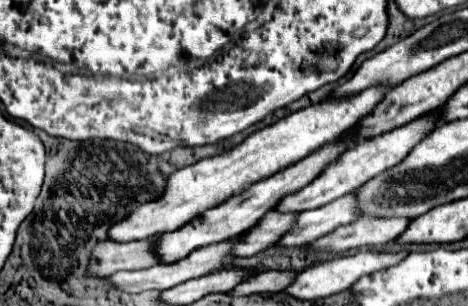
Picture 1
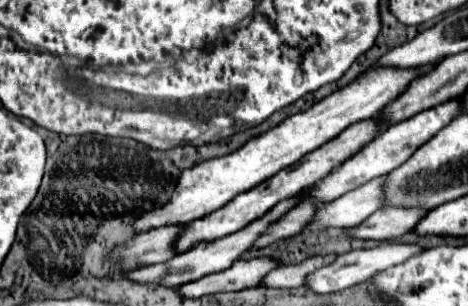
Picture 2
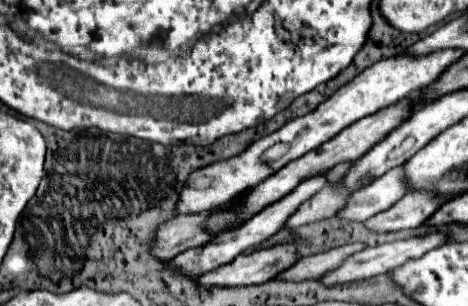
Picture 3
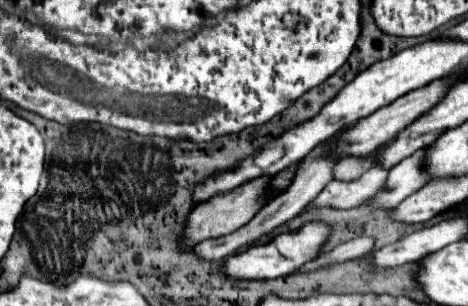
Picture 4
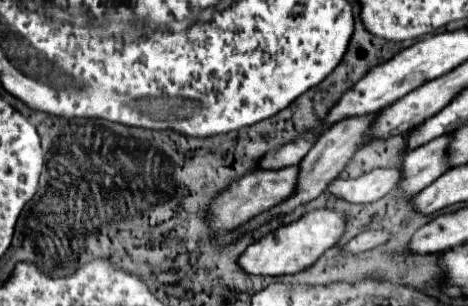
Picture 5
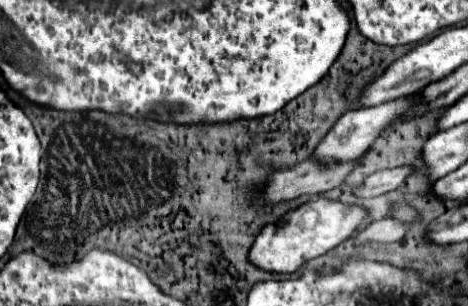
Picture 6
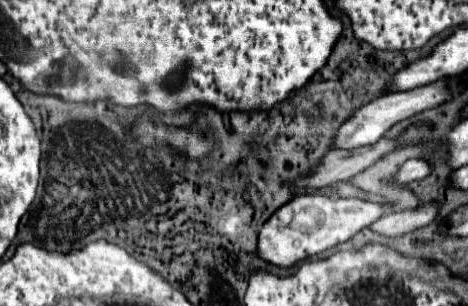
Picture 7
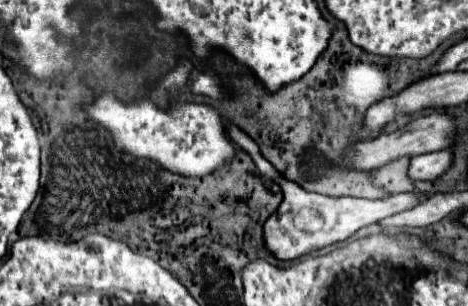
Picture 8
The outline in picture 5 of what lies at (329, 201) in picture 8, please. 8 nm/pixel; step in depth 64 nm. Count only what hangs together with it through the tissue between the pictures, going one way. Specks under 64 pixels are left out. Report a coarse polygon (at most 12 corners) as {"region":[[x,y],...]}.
{"region":[[314,210],[244,250],[248,274],[312,266],[344,232],[344,216]]}

